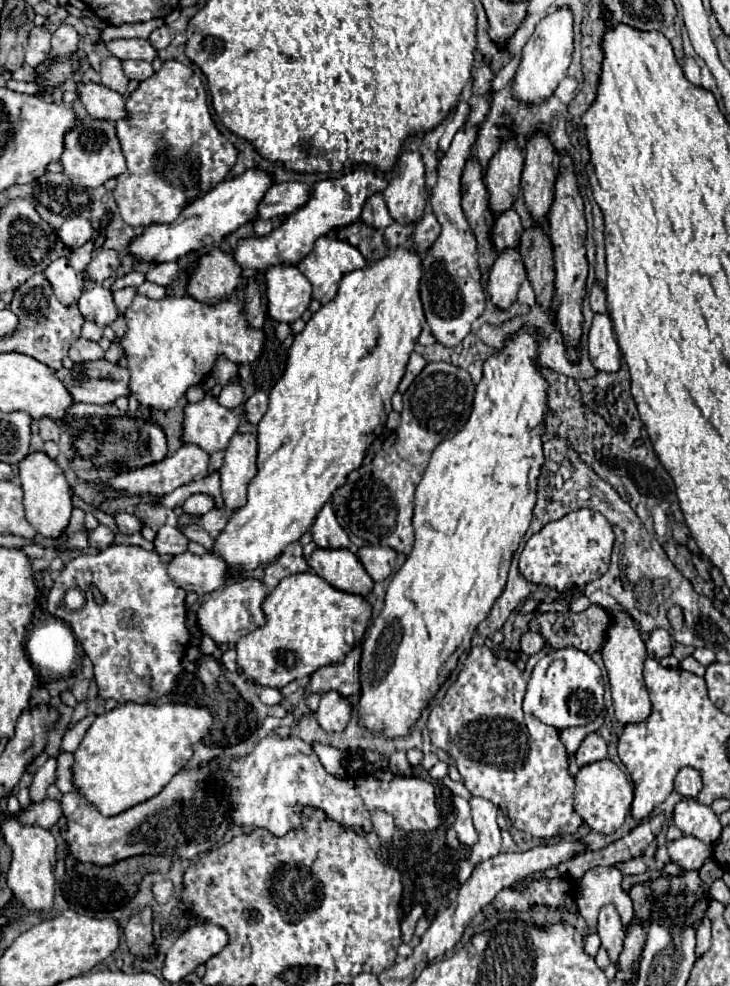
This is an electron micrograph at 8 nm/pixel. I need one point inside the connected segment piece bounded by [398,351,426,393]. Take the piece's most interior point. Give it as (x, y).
(417, 362)

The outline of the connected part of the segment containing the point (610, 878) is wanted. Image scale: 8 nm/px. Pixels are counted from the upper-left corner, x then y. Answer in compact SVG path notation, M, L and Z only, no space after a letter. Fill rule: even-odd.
M592 867L584 873L576 889L576 905L580 915L586 919L590 931L596 931L596 917L602 905L614 903L622 925L628 925L634 917L632 901L622 889L622 873L608 867Z

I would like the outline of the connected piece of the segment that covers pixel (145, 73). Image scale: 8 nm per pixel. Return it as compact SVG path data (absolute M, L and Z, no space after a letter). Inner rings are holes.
M122 61L122 67L124 67L124 73L128 79L136 79L138 83L146 81L148 77L154 75L154 69L150 63L146 61Z

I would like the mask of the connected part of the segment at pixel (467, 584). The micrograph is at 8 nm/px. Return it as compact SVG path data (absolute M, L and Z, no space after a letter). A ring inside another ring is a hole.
M524 325L504 341L500 351L486 359L468 423L456 437L444 439L432 453L416 489L414 549L388 585L384 609L368 629L362 645L360 717L366 729L382 731L386 737L408 735L410 725L448 679L458 657L470 647L476 627L504 591L512 555L532 519L538 477L544 465L542 437L548 411L548 383L538 365L540 341L542 331L534 325Z

